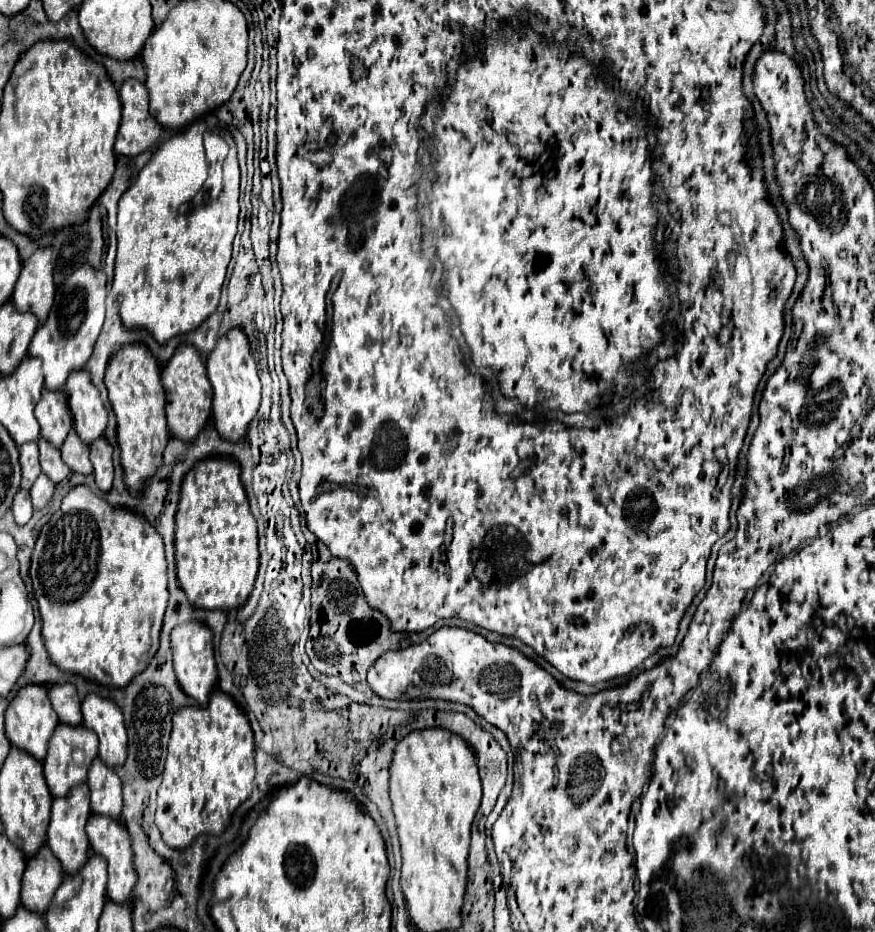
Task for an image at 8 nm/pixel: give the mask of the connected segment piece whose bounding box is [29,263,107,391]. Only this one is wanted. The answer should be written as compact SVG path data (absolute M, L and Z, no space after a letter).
M89 263L79 265L71 275L65 277L55 293L55 301L47 321L37 329L29 355L43 361L45 387L49 391L63 389L65 379L71 371L83 369L93 353L93 345L101 333L105 319L105 297L107 297L107 277L103 269L95 269Z

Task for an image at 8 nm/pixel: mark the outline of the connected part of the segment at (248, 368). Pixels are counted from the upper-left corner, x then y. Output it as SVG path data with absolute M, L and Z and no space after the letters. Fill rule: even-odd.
M233 327L219 337L215 349L207 357L207 375L213 385L213 419L217 431L227 441L241 441L255 417L261 401L261 383L249 339L241 327Z

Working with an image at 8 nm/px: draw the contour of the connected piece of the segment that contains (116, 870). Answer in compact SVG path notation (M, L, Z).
M91 815L87 821L87 835L93 851L101 857L107 859L109 863L109 881L107 881L107 895L111 901L125 903L131 897L133 885L137 881L135 869L133 869L133 851L131 851L131 839L125 829L125 823L121 819L111 819L111 817L101 817L101 815Z

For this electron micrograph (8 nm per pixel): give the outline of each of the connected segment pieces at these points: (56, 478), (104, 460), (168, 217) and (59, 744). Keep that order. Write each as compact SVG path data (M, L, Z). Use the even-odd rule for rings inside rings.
M39 439L39 453L41 453L41 469L45 475L51 477L53 483L61 483L67 475L69 475L69 467L65 465L65 461L61 459L61 451L57 447L53 447L47 439Z
M99 437L97 441L91 443L91 463L95 469L95 479L97 487L101 491L109 491L113 483L113 447L105 437Z
M231 135L231 153L223 165L223 191L219 201L203 211L195 213L195 219L181 217L178 211L201 190L205 181L199 181L195 191L179 191L187 199L165 199L165 185L161 185L161 177L153 173L153 161L149 161L135 183L123 193L119 201L117 213L117 259L115 259L115 279L113 279L113 295L119 303L119 313L123 325L149 329L159 343L167 343L171 337L179 333L189 333L197 329L215 309L221 295L221 285L225 281L225 271L231 259L231 245L237 231L239 219L239 165L237 165L237 145Z
M59 723L53 731L53 737L49 739L49 751L47 751L47 757L43 761L45 781L47 781L53 797L65 797L73 785L85 781L87 779L87 769L89 769L89 765L95 757L97 757L97 735L93 731L89 731L83 725L73 727L73 725ZM77 747L85 751L85 765L81 765L81 767L73 767L73 759L71 759L71 751L77 749Z

